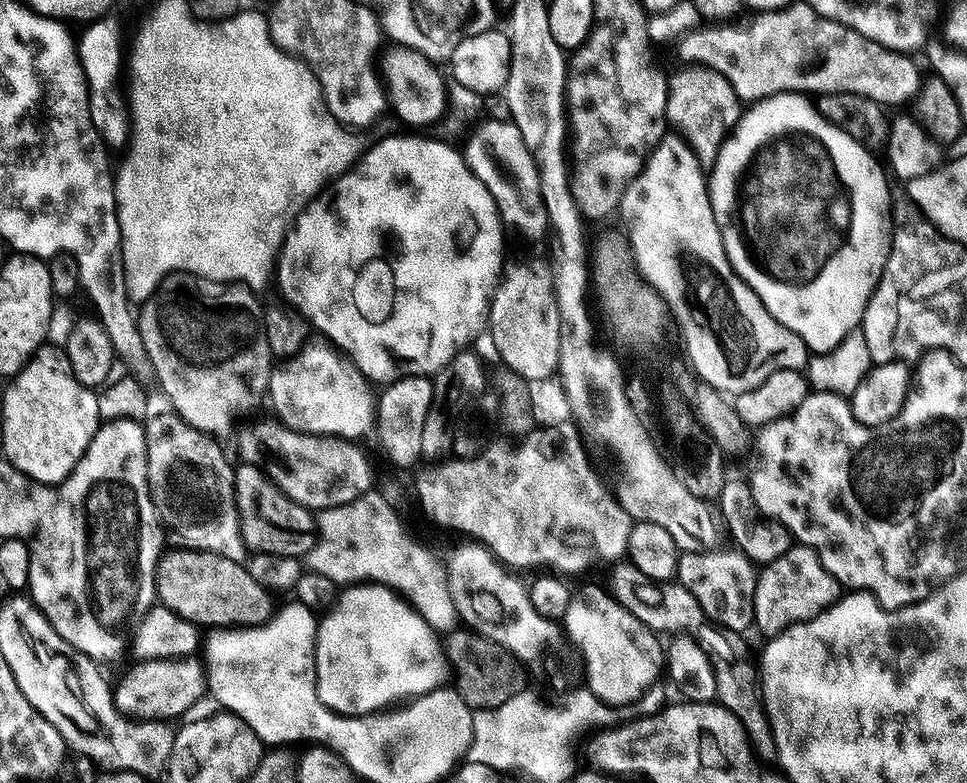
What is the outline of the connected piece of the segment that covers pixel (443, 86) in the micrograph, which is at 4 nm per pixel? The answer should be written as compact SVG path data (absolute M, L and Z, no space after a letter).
M399 46L389 47L389 52L385 51L382 56L382 83L384 86L384 95L388 97L388 108L396 111L396 116L404 124L414 124L415 129L420 128L423 124L432 124L443 121L450 105L448 102L448 84L446 76L439 72L437 65L431 60L427 60L418 50L410 50Z

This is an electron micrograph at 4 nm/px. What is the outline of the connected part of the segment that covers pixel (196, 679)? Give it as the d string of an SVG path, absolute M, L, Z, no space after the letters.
M196 658L179 660L141 660L133 663L124 684L115 685L116 709L134 720L171 721L171 716L188 712L206 696L206 677L201 661Z

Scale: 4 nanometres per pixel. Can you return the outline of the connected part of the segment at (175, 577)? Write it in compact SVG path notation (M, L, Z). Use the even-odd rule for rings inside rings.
M176 546L173 552L165 551L156 561L156 598L163 607L186 618L191 624L212 624L208 626L215 629L233 626L249 628L264 624L274 615L273 593L258 586L241 561L183 546Z

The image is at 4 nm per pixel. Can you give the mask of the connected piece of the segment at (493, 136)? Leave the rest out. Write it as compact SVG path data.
M493 118L478 125L467 138L462 157L485 191L495 200L500 221L516 229L530 240L538 240L548 232L548 215L541 202L540 176L532 152L526 146L522 132L510 120Z

